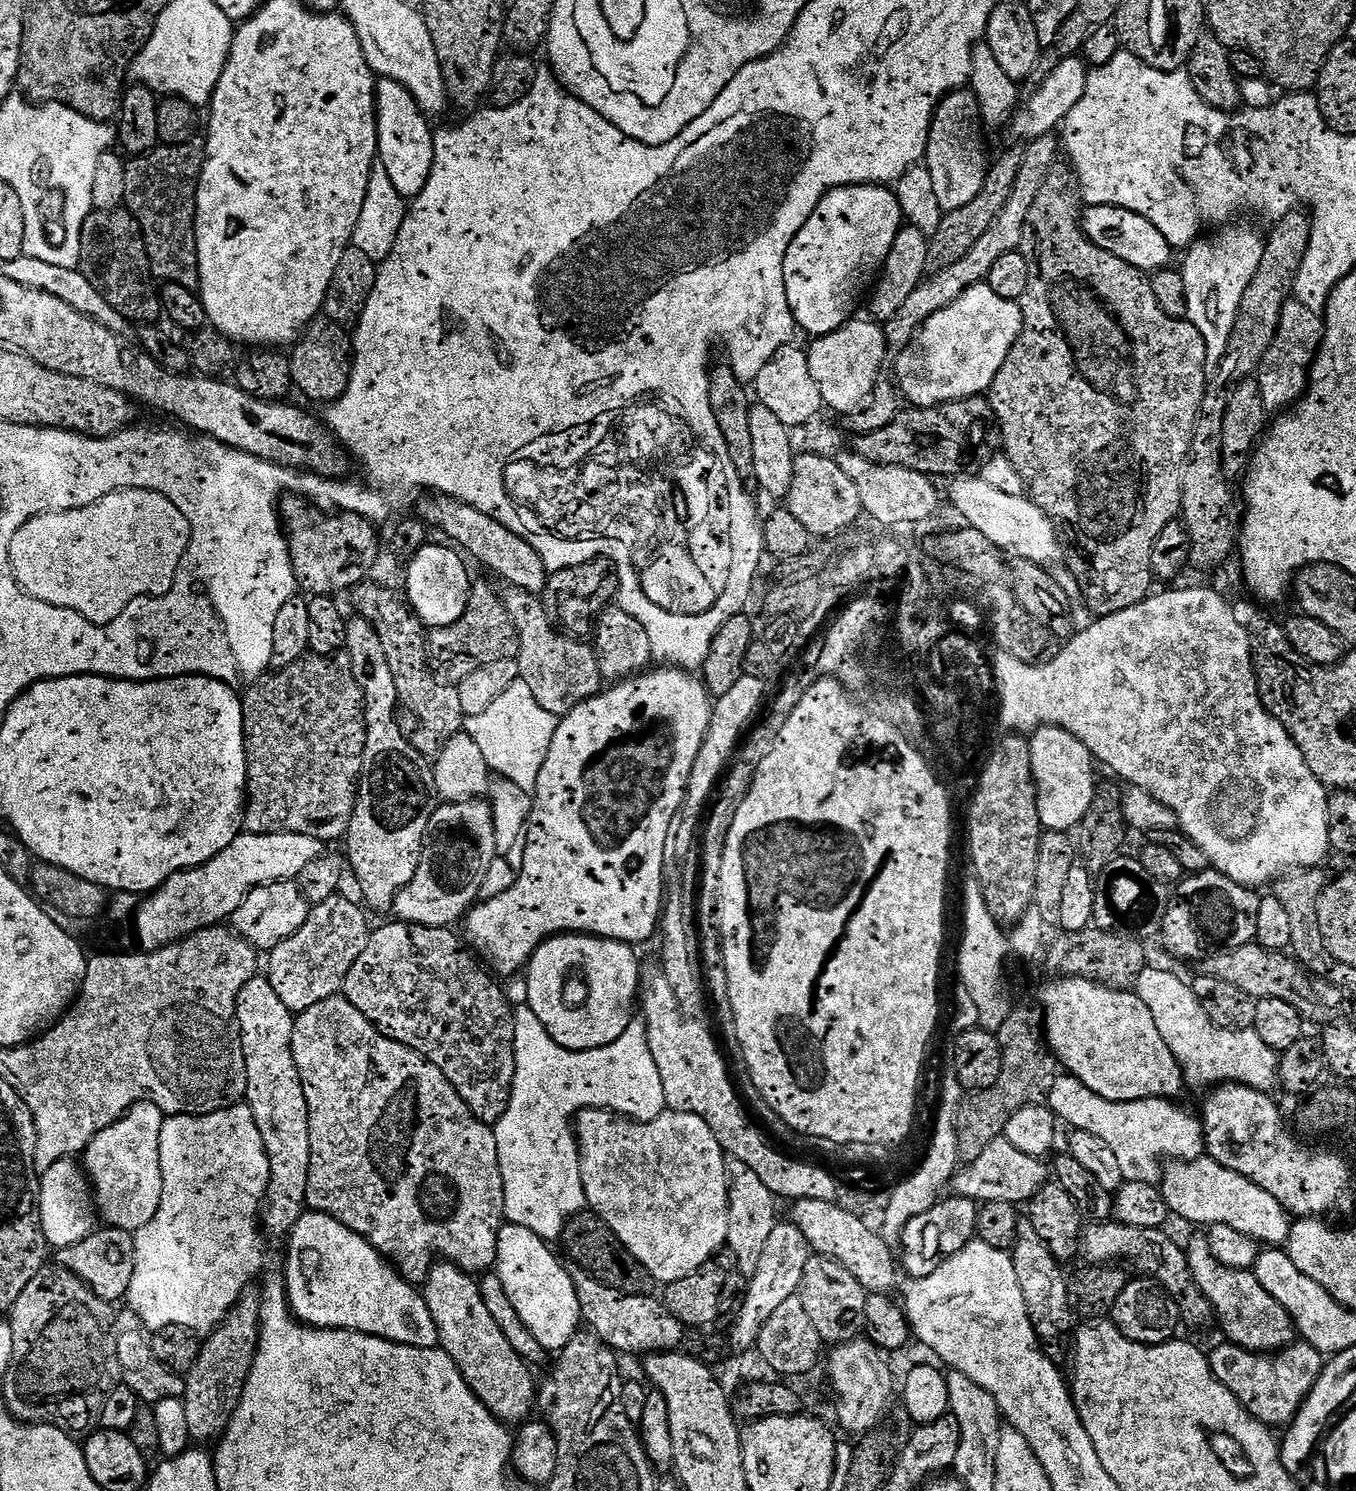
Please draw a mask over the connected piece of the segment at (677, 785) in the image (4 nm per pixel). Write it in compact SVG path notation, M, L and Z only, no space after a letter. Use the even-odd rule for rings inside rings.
M660 666L657 672L648 670L635 678L613 683L597 692L595 696L583 700L578 706L574 706L572 711L567 712L565 716L559 717L554 742L550 742L546 762L542 762L542 774L538 774L538 786L532 796L532 813L528 816L526 825L529 838L526 843L525 862L522 864L520 872L516 874L514 886L510 886L510 890L506 890L506 894L498 894L489 900L481 899L473 904L468 909L468 915L462 924L462 927L468 931L466 940L471 951L497 977L512 978L523 973L541 942L549 940L551 936L583 934L600 936L603 940L620 940L624 944L640 946L643 940L650 939L654 934L657 935L666 895L664 852L666 856L670 848L670 837L674 831L674 821L684 807L684 798L688 794L688 779L694 770L694 758L698 758L698 750L702 750L702 742L708 733L714 703L713 697L704 686L703 679L696 677L695 680L690 673L683 672L680 669L683 667L680 666L672 666L676 668L664 667L668 666Z

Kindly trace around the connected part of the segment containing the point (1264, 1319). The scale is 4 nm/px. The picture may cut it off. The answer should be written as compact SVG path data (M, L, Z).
M1204 1234L1190 1237L1186 1251L1190 1274L1194 1274L1198 1290L1202 1290L1204 1297L1211 1302L1215 1323L1220 1323L1227 1343L1237 1344L1251 1352L1275 1354L1297 1339L1298 1333L1290 1314L1282 1310L1282 1302L1278 1302L1278 1298L1270 1298L1270 1294L1266 1294L1255 1271L1222 1266L1222 1262L1214 1258L1214 1250L1210 1250L1210 1242Z

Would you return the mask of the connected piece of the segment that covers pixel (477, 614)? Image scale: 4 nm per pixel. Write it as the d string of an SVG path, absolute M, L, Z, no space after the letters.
M477 579L472 585L472 593L466 606L466 614L450 626L433 631L430 636L431 651L448 664L448 672L453 681L458 682L466 674L478 670L478 666L490 666L490 662L515 660L520 654L520 643L514 622L503 606L501 597L492 593L492 588L484 580Z

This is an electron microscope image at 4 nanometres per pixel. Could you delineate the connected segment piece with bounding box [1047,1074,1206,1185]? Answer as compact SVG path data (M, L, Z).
M1060 1074L1048 1095L1047 1107L1051 1108L1057 1121L1064 1123L1065 1120L1069 1129L1098 1134L1098 1138L1114 1150L1118 1170L1122 1170L1125 1180L1130 1182L1159 1185L1162 1179L1160 1160L1187 1162L1201 1159L1206 1152L1203 1123L1197 1117L1195 1120L1190 1113L1183 1112L1176 1102L1168 1098L1111 1104L1082 1086L1078 1078Z

